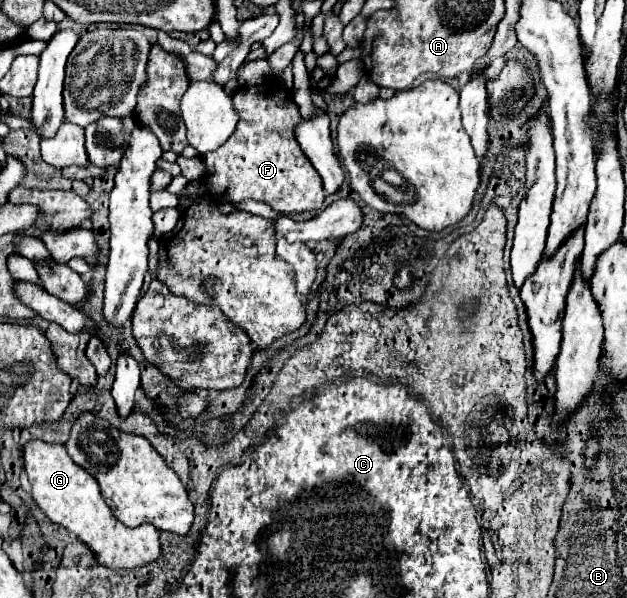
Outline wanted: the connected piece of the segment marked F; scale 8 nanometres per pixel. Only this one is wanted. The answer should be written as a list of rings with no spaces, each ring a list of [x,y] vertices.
[[[254,85],[254,87],[242,87],[232,97],[234,107],[240,115],[236,131],[230,135],[230,139],[218,149],[208,155],[204,155],[204,165],[208,169],[206,185],[214,199],[218,201],[230,201],[240,203],[244,199],[256,199],[268,203],[272,209],[292,215],[292,213],[315,212],[322,209],[326,195],[324,194],[322,179],[318,171],[308,163],[308,157],[300,151],[300,145],[296,143],[296,123],[300,123],[298,107],[292,99],[292,93],[278,87],[266,87],[266,85]]]

